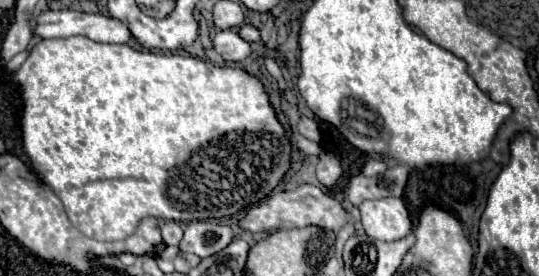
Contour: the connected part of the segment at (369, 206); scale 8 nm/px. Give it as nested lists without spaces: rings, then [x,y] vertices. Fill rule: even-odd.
[[[400,198],[364,200],[360,204],[364,232],[376,240],[394,242],[412,230],[408,210]]]

